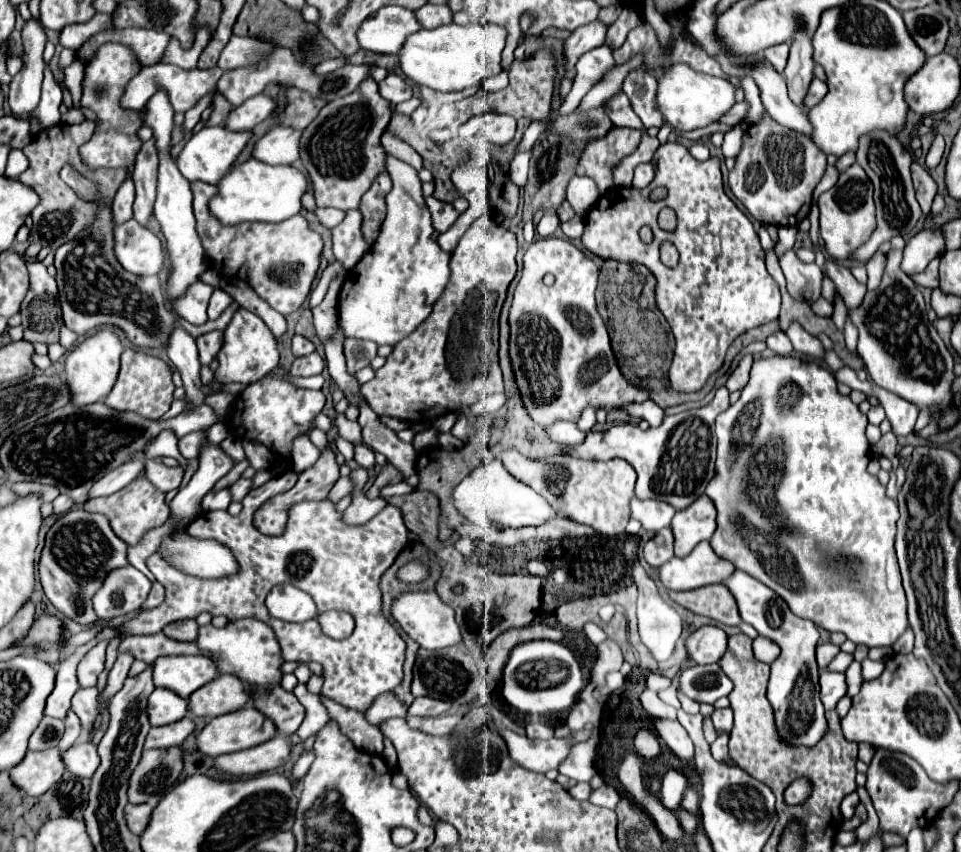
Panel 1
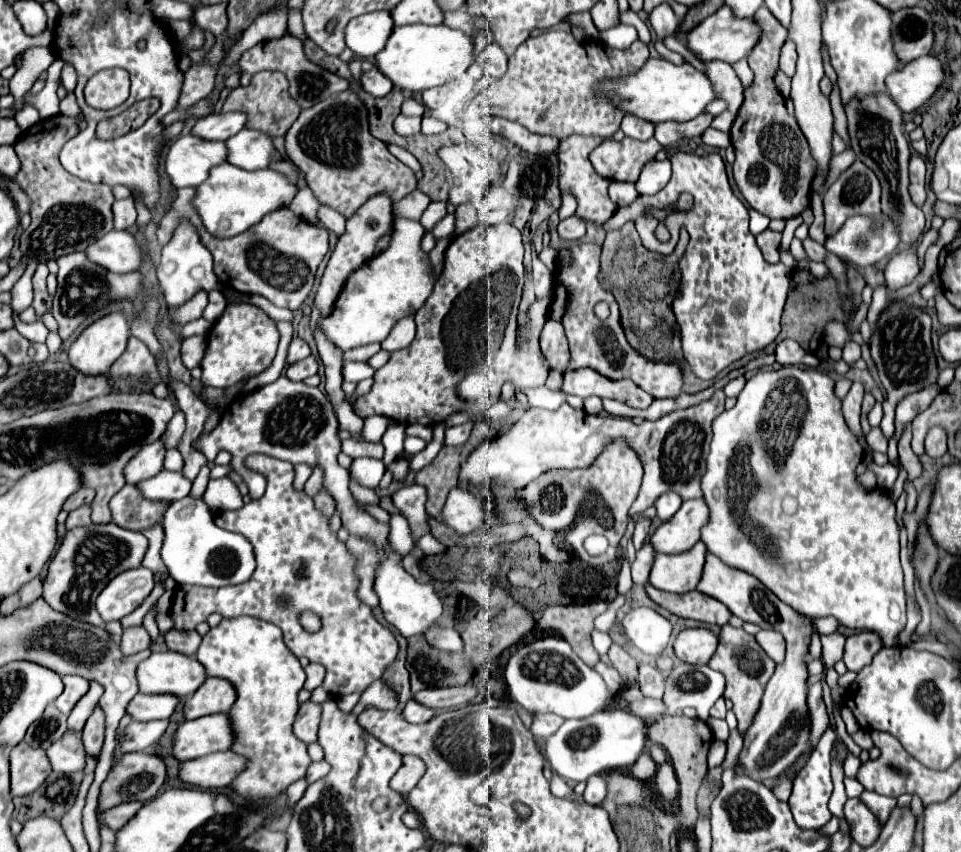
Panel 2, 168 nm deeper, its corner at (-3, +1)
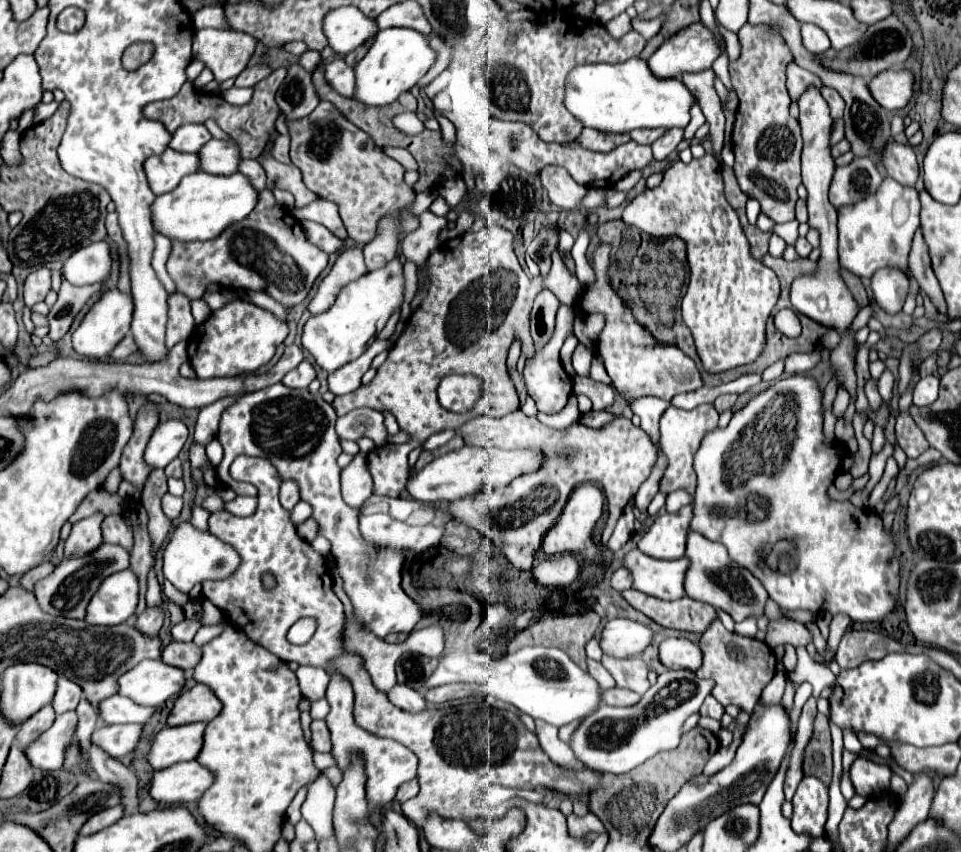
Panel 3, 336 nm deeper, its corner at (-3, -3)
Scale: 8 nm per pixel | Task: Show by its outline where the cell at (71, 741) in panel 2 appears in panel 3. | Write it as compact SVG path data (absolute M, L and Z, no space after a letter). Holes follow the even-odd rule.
M64 712L56 716L56 722L48 732L42 732L24 754L28 754L28 762L40 770L60 770L64 762L64 750L74 738L76 732L76 712Z

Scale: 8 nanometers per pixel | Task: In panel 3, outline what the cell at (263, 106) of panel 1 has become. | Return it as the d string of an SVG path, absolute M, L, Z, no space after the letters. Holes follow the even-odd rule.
M188 124L172 132L168 148L174 148L176 152L198 152L210 138L210 132L202 124Z

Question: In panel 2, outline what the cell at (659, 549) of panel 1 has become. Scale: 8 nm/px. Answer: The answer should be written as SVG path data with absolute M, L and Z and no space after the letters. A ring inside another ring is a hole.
M648 540L642 550L636 554L636 560L632 564L632 580L634 584L646 584L648 572L652 570L652 560L656 558L656 550L652 548L652 542Z

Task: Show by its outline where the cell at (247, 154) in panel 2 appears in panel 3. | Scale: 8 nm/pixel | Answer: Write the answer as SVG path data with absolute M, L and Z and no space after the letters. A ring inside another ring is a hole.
M208 140L204 148L198 152L200 170L208 174L234 174L240 164L240 148L236 142L224 140Z

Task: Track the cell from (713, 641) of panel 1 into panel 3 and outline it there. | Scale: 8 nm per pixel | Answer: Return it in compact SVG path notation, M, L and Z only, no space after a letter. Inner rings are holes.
M666 638L660 642L660 662L670 670L690 670L696 672L702 664L700 648L686 638Z

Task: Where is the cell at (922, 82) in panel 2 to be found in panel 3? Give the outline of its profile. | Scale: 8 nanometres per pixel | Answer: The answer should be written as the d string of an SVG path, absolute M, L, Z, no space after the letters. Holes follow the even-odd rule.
M896 68L896 70L880 72L880 76L872 78L868 90L884 110L892 112L908 104L912 96L912 84L914 84L912 74L904 68Z

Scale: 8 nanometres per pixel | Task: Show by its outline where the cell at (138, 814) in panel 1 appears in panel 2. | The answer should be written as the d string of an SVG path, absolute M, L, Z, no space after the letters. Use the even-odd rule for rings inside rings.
M128 802L128 804L120 804L116 808L110 808L108 812L104 812L104 822L112 828L112 830L120 830L124 824L128 824L128 820L132 820L132 816L142 808L142 802Z

